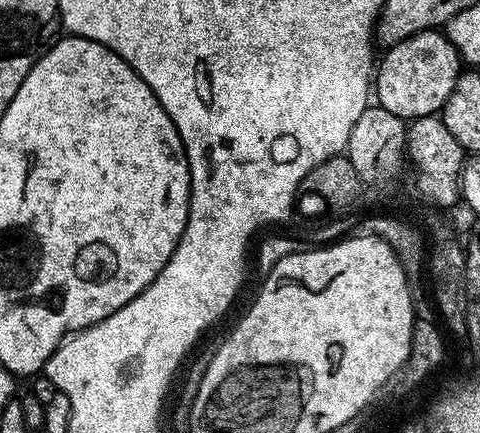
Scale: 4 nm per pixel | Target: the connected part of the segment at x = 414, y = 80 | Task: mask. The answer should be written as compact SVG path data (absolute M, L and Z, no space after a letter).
M440 29L424 30L413 34L407 40L398 42L397 45L388 47L384 51L385 59L380 59L375 70L375 102L387 112L399 116L402 120L414 118L432 118L444 110L445 101L451 96L457 78L463 73L461 55L451 44L451 40Z

